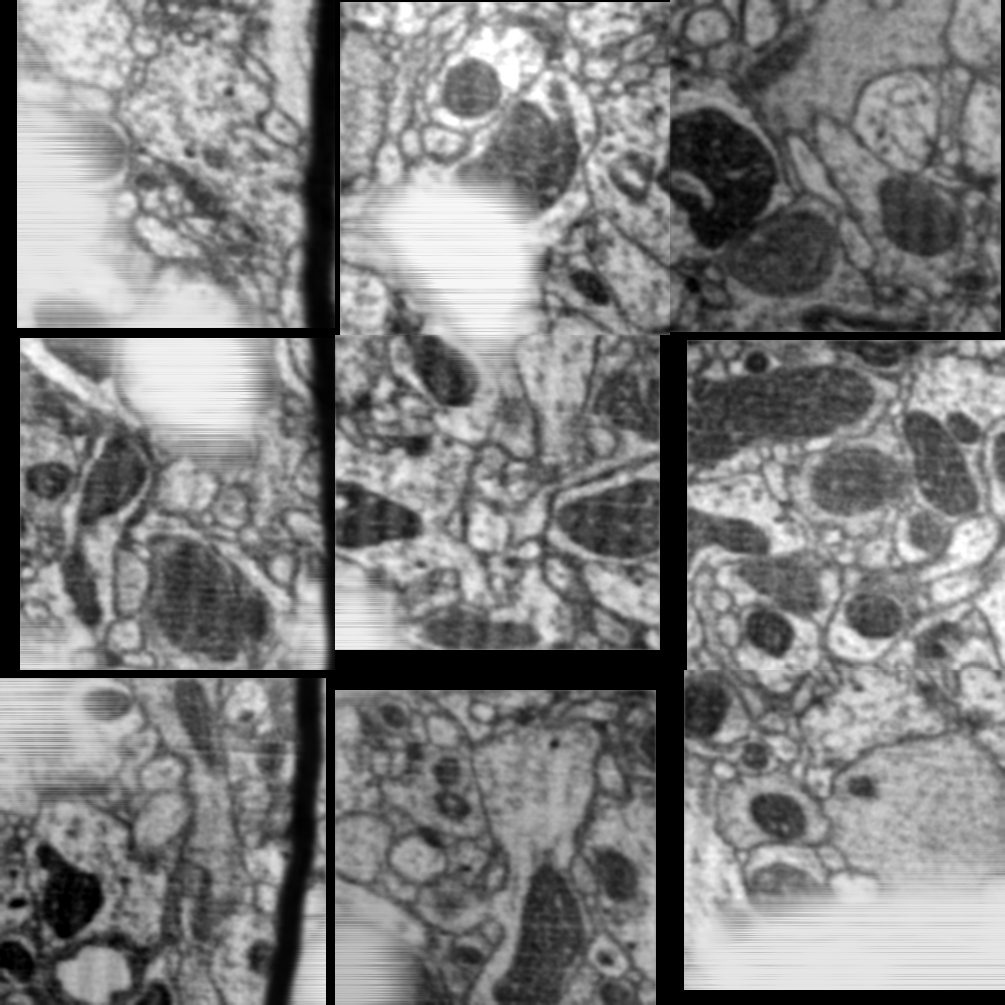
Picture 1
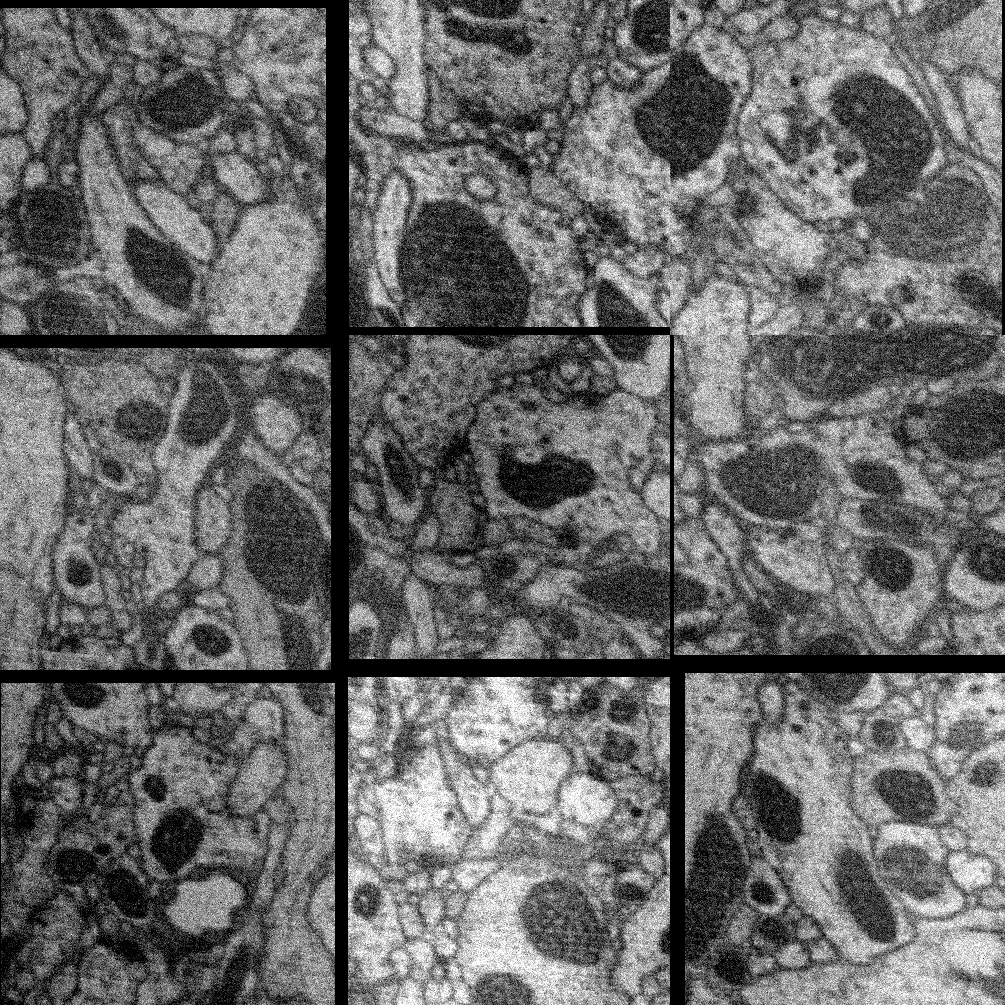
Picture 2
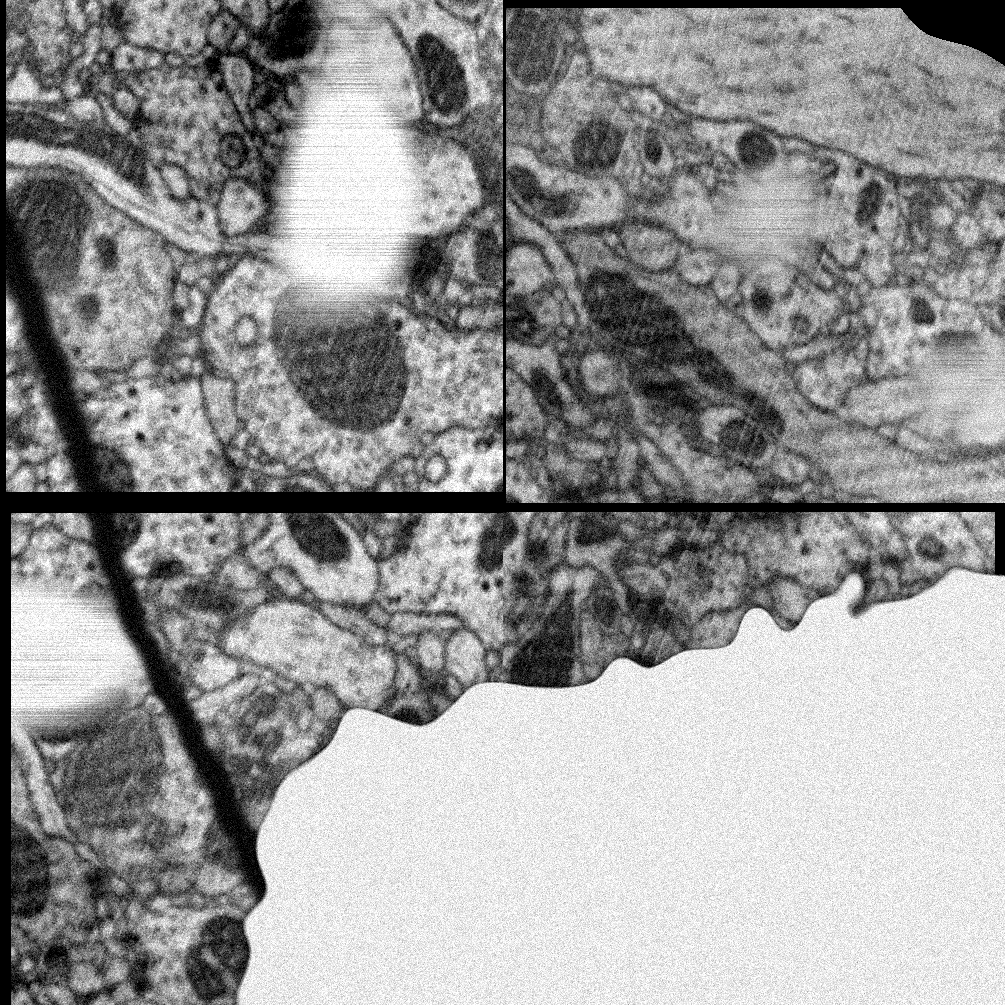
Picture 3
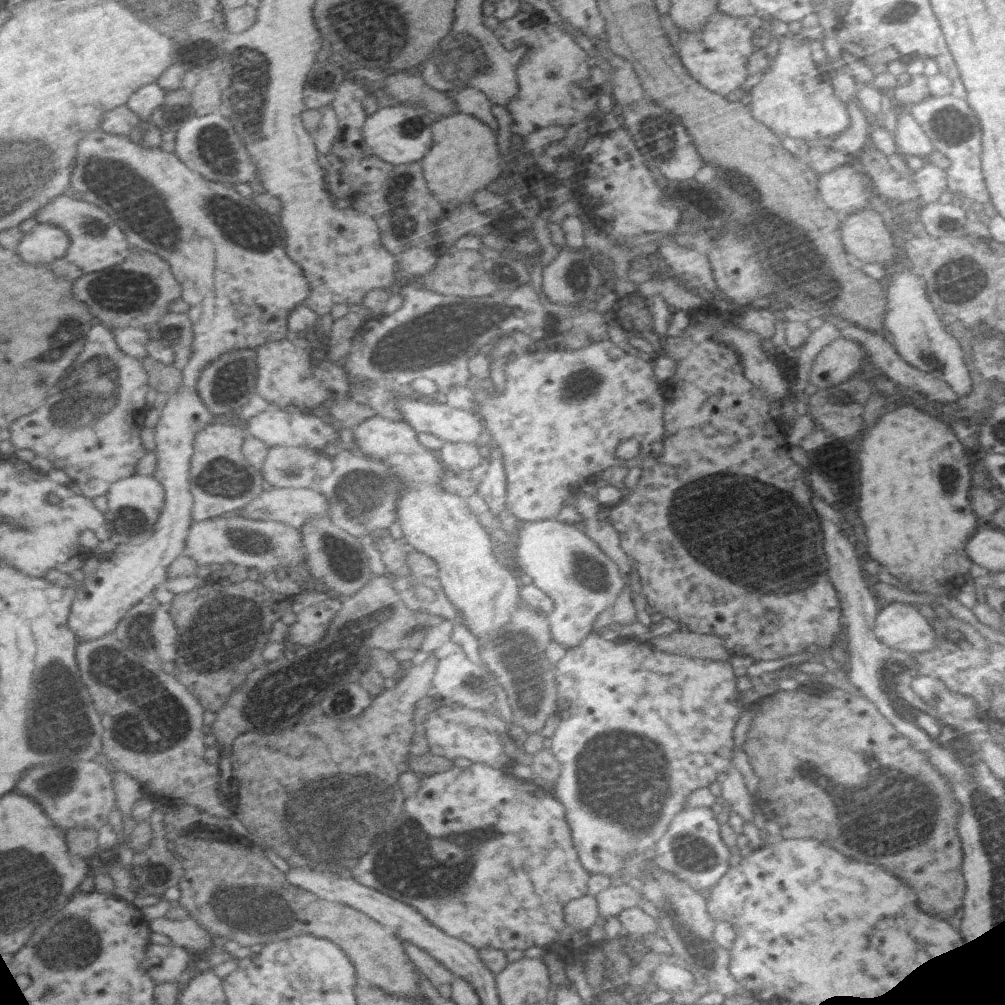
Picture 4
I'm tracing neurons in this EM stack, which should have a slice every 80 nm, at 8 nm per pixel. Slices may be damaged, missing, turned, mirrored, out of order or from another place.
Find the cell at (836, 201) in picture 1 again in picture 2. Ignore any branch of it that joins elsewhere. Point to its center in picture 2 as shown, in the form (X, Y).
(952, 115)

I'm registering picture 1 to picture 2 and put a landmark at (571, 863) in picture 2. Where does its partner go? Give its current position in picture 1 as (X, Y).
(405, 929)

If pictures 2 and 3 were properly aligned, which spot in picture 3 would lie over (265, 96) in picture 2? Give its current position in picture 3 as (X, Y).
(238, 109)

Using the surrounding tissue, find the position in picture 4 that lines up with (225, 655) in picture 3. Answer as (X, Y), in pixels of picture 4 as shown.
(473, 658)

